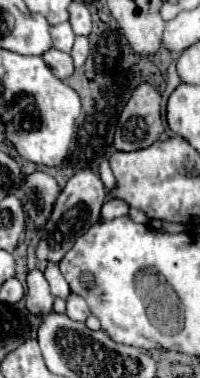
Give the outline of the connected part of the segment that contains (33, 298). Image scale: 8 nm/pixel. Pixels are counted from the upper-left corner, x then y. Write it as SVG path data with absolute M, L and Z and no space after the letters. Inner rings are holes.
M33 269L27 273L27 293L25 293L27 309L33 315L47 315L53 309L53 295L49 291L49 283L41 271Z

